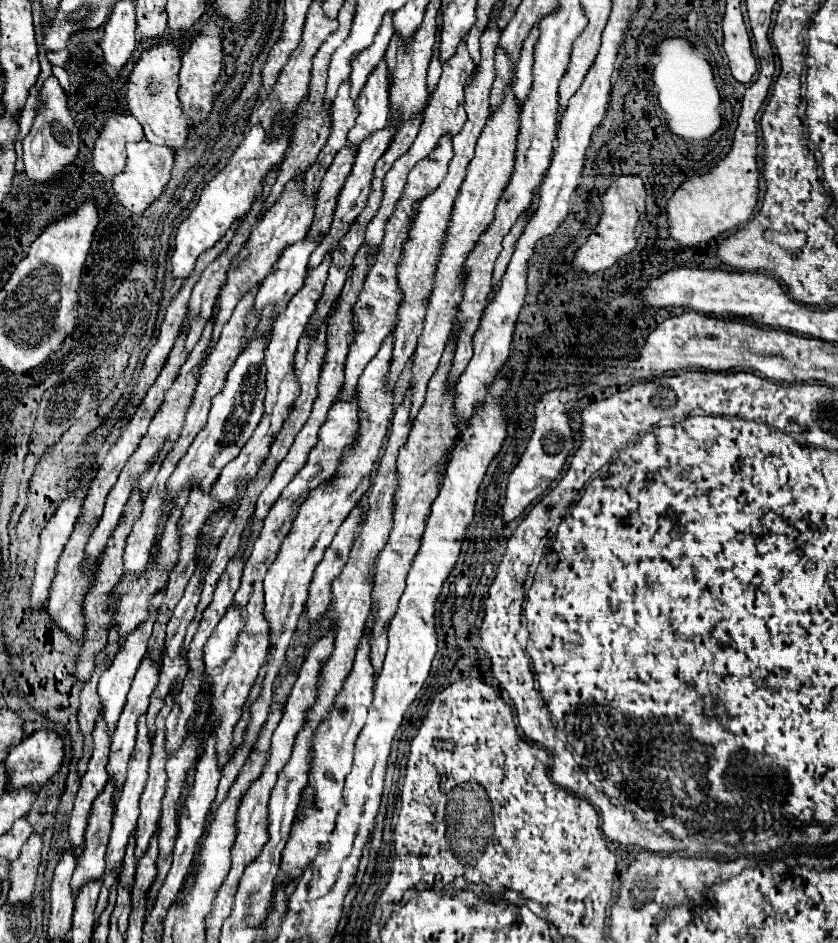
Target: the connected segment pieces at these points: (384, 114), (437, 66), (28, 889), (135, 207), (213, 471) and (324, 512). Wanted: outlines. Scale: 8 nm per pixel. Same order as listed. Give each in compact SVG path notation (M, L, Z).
M381 60L369 74L367 84L359 94L357 108L357 122L347 134L347 146L351 148L359 148L359 144L371 136L371 132L383 130L389 122L389 82L385 60Z
M435 48L433 58L431 58L431 64L429 64L429 72L427 72L429 92L435 90L435 86L437 86L437 82L439 82L439 76L441 76L441 62L439 62L439 52L437 52L437 48Z
M33 834L27 844L21 848L21 854L17 860L9 864L9 894L7 902L15 904L21 900L29 900L33 892L33 884L37 878L37 866L41 858L41 836Z
M139 140L127 146L127 168L115 176L113 190L117 200L135 214L141 214L153 200L159 198L161 188L169 182L173 166L173 150L167 146L155 146L149 140Z
M253 340L237 356L233 368L227 374L225 388L213 398L213 406L209 410L209 420L207 420L205 428L197 434L197 438L189 446L187 454L181 458L175 472L167 480L165 508L163 508L163 514L161 514L161 520L159 520L159 530L157 530L155 542L153 542L151 552L149 552L149 564L155 562L155 556L159 554L161 532L163 532L163 528L165 528L169 516L171 516L171 510L175 506L175 500L179 498L179 492L183 492L185 488L193 490L195 486L201 492L211 492L211 488L213 488L215 480L219 478L223 466L229 464L239 454L243 444L251 438L253 430L257 428L257 424L259 424L259 420L263 416L263 398L265 398L265 364L263 364L265 348L267 348L267 342Z
M391 334L385 338L385 342L381 344L379 352L375 354L375 358L365 366L361 378L359 378L359 386L357 386L357 406L359 406L359 432L355 436L355 442L351 446L347 446L343 450L343 456L339 460L337 466L337 474L333 474L327 482L319 484L317 488L313 488L309 492L309 496L299 504L297 508L297 516L291 524L289 534L285 536L279 554L275 558L275 562L269 566L267 574L265 574L265 620L269 624L269 662L267 662L267 674L263 678L261 684L261 692L257 696L257 700L251 702L249 706L249 722L245 728L245 738L243 744L239 748L233 750L229 762L223 766L221 770L221 780L219 780L219 788L217 788L217 796L211 804L211 810L207 814L207 824L205 824L205 832L207 826L213 820L215 808L225 800L233 780L237 778L239 770L243 768L243 764L247 762L251 748L259 736L261 726L267 720L269 714L269 706L273 700L273 680L277 678L283 662L285 662L285 652L289 648L291 636L295 632L297 620L303 612L303 604L307 600L307 590L313 578L313 570L315 566L321 562L327 546L331 544L331 540L335 538L335 532L339 530L339 524L343 524L343 520L347 518L347 514L355 508L355 504L359 502L359 498L369 490L371 486L371 472L373 466L379 460L381 454L381 444L387 436L387 428L389 428L389 420L391 420L391 412L393 412L393 394L387 392L385 388L385 374L389 372L389 362L391 362L391 350L393 350L393 342L391 342Z

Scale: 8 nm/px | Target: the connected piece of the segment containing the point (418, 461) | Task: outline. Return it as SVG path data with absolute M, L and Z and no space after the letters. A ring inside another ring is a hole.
M447 344L443 358L439 362L439 368L435 370L433 378L427 384L427 394L425 402L413 422L411 434L407 438L407 444L401 448L399 458L397 458L397 490L393 496L393 528L389 532L389 540L385 548L377 554L377 560L373 564L371 572L371 612L369 612L369 622L373 622L367 628L369 636L369 648L371 648L371 666L375 672L375 678L379 678L381 666L383 666L383 656L387 648L387 626L397 610L399 596L405 590L405 578L411 568L411 562L419 550L421 534L425 530L425 520L429 516L429 508L433 500L437 498L439 484L445 472L445 452L451 448L455 436L457 436L457 422L453 418L453 392L445 392L443 388L447 386L447 374L451 368L451 352L453 344Z

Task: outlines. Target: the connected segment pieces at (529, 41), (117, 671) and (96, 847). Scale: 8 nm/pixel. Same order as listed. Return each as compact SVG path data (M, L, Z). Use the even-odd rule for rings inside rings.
M537 20L533 24L533 28L529 30L527 38L523 40L523 48L521 48L521 56L517 60L517 66L515 66L515 78L513 78L513 84L511 84L511 90L515 94L515 100L517 100L517 106L523 106L523 100L527 100L529 92L531 92L531 68L533 68L533 54L535 54L535 40L539 40L539 22Z
M163 592L157 594L151 604L149 604L149 610L151 610L151 616L125 640L123 648L117 652L115 660L111 662L111 666L101 674L101 680L99 680L99 698L101 698L101 704L103 704L103 720L107 724L107 734L113 734L115 732L115 724L119 720L119 714L125 706L125 696L131 688L131 680L139 668L139 660L143 660L145 652L147 652L147 640L151 636L151 628L153 628L153 622L155 622L155 616L157 616L157 610L161 606L161 598L163 598Z
M107 784L105 790L93 802L89 824L85 828L85 848L77 860L77 868L71 880L71 888L75 894L79 894L79 888L83 888L87 880L99 880L103 876L105 850L107 850L113 806L115 806L111 804L113 800L111 790L113 790L113 784Z

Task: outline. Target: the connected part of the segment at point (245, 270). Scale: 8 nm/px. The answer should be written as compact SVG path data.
M303 180L287 184L285 192L275 202L275 206L269 208L263 214L263 218L257 222L257 226L253 228L247 244L243 244L239 254L231 258L227 278L225 278L225 282L219 288L219 294L217 294L217 308L213 312L213 336L211 336L211 342L205 350L205 358L209 356L211 348L215 348L215 340L219 340L219 332L223 330L223 324L227 324L227 320L231 318L231 312L235 310L239 300L251 288L261 284L275 270L275 262L279 260L283 248L289 248L291 244L305 238L307 228L311 226L311 220L313 220L313 206L315 206L315 196L303 196Z

